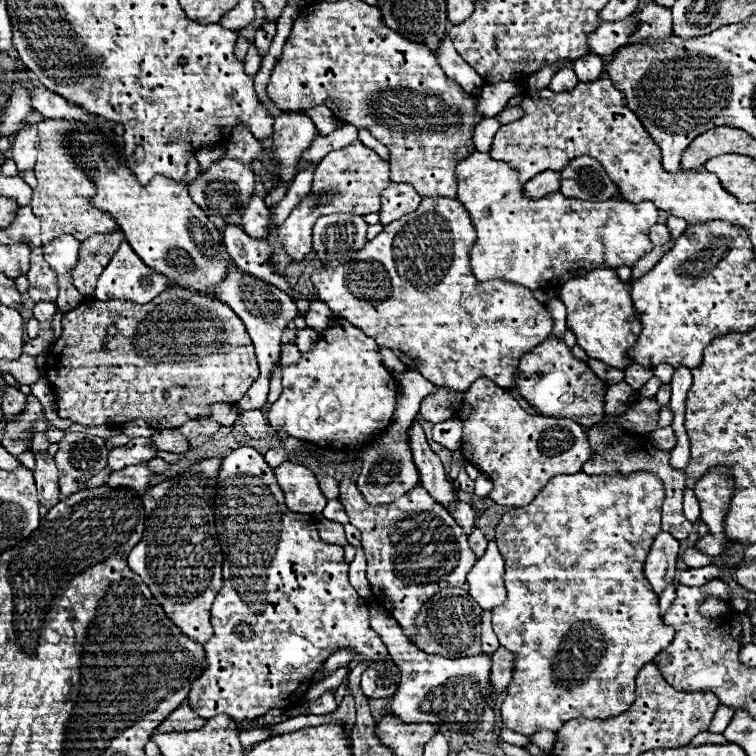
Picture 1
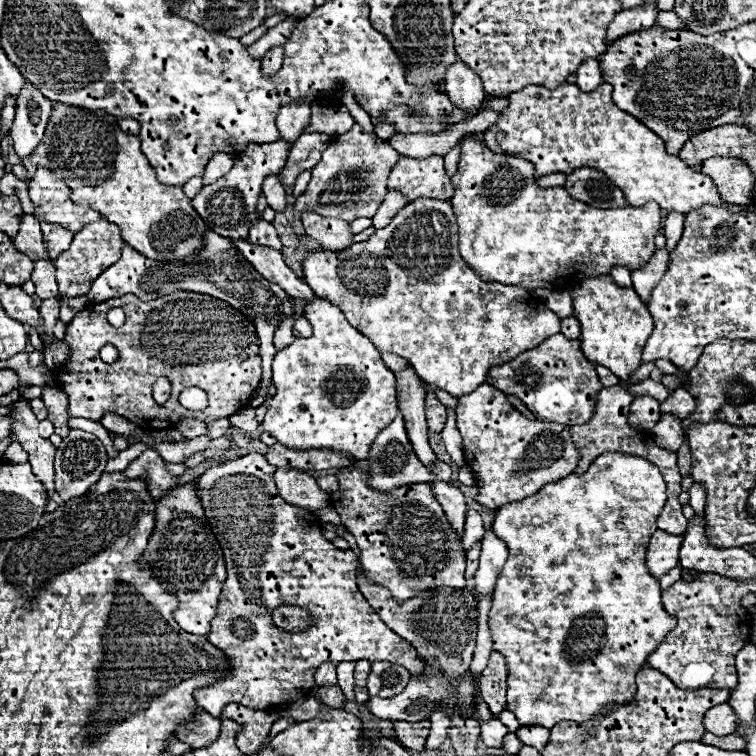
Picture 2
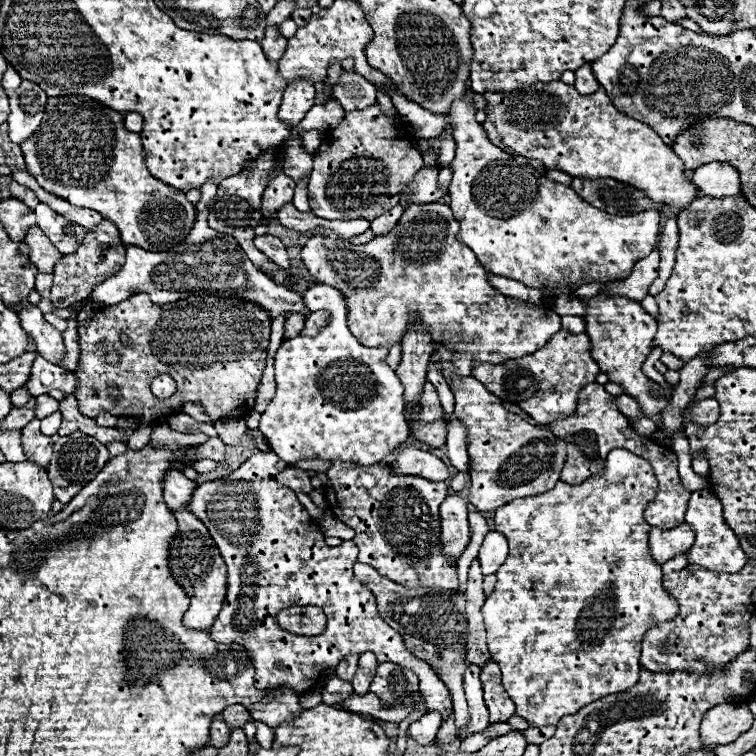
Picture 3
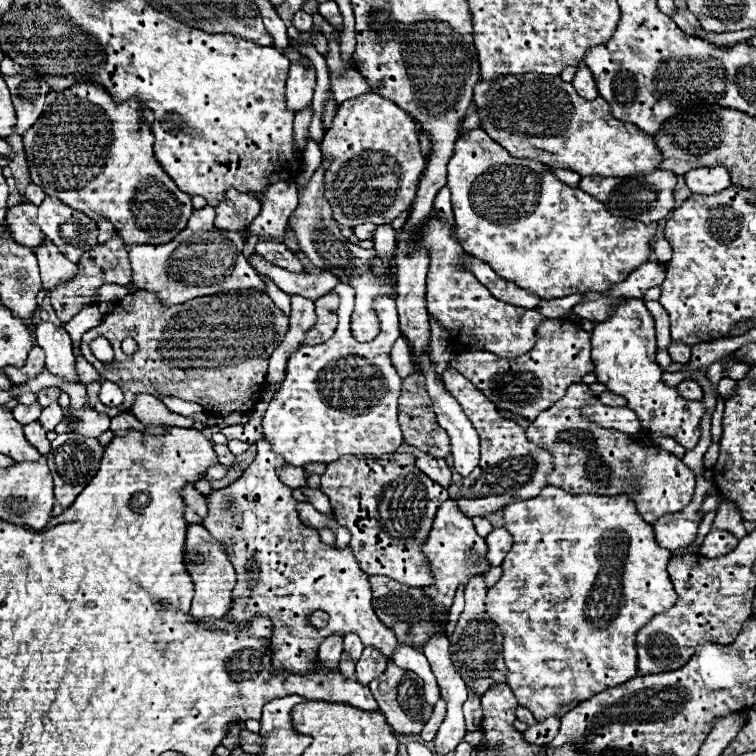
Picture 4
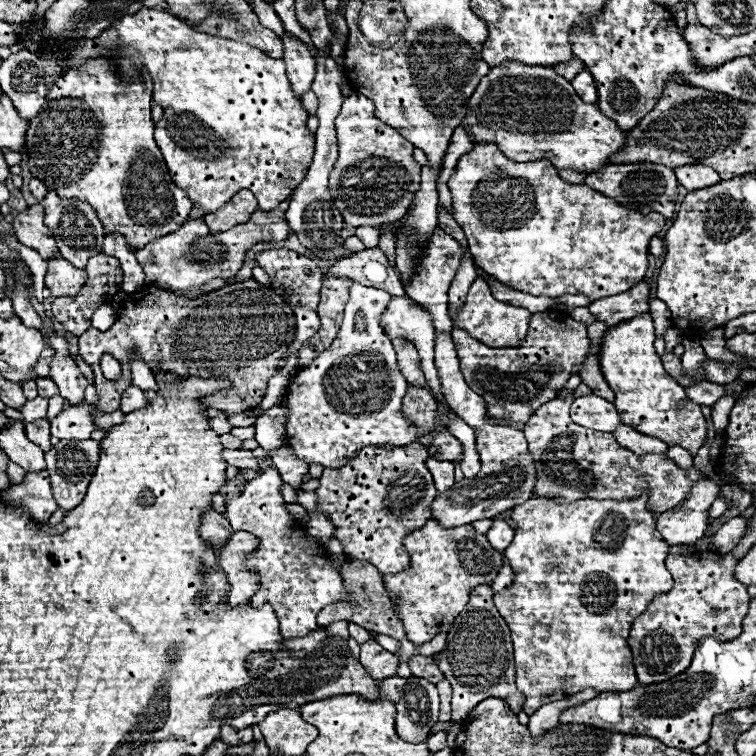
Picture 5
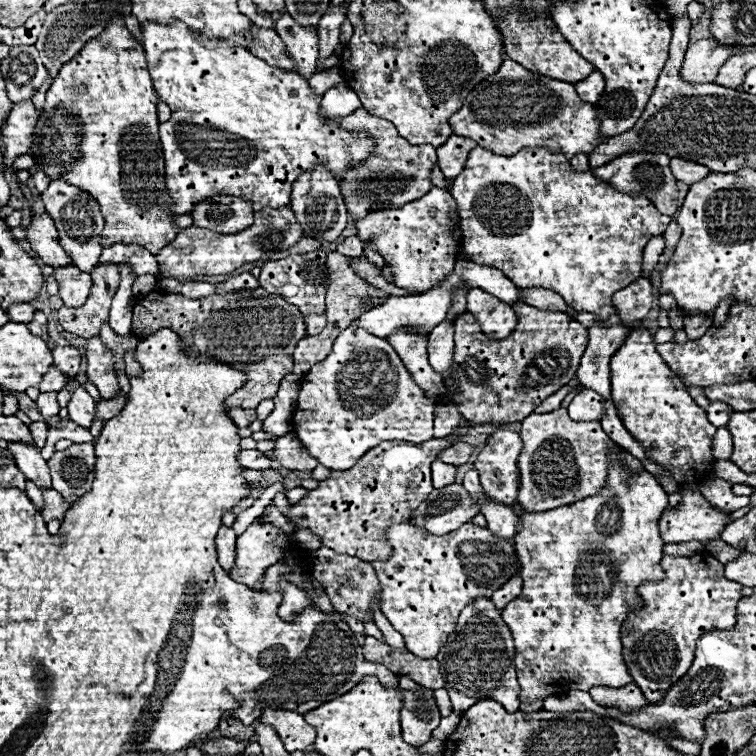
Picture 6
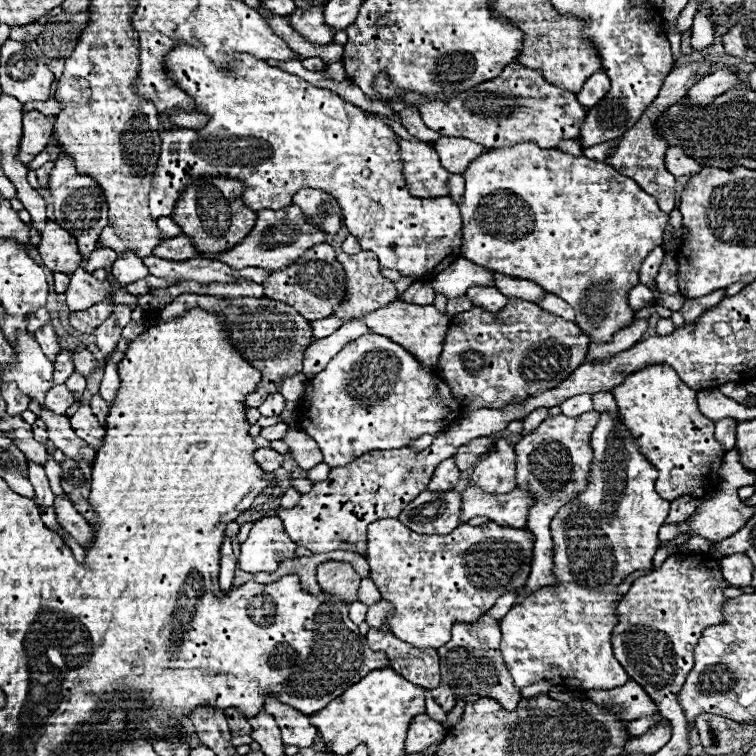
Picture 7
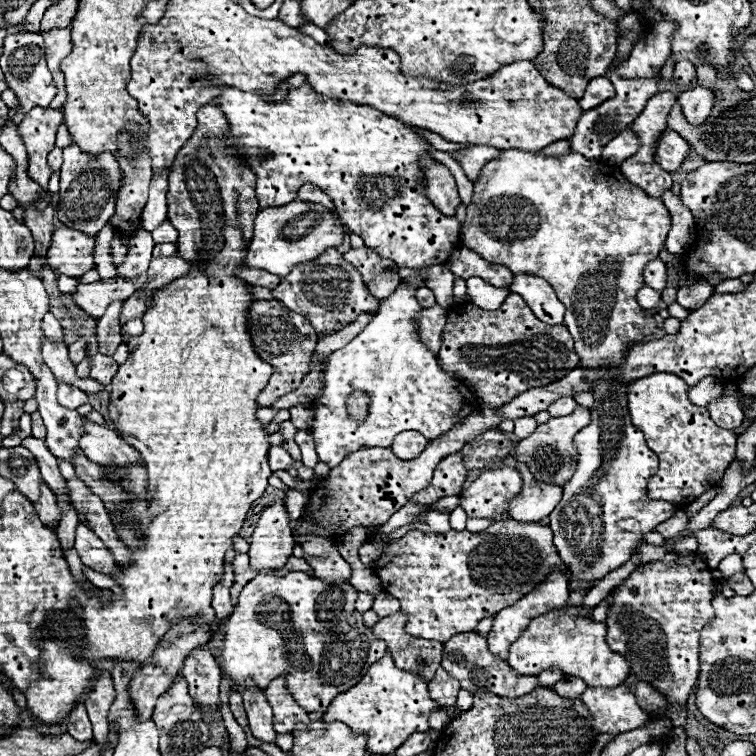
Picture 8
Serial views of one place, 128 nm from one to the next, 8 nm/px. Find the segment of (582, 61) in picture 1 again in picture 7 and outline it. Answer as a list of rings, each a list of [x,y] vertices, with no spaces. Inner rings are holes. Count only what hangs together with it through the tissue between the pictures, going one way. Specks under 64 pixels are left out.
[[[596,72],[596,74],[592,74],[592,76],[586,80],[586,84],[582,86],[582,90],[578,92],[578,100],[580,100],[582,106],[592,108],[592,106],[596,106],[596,104],[604,98],[604,94],[606,94],[608,90],[610,90],[610,80],[608,80],[608,76],[606,76],[604,72]]]

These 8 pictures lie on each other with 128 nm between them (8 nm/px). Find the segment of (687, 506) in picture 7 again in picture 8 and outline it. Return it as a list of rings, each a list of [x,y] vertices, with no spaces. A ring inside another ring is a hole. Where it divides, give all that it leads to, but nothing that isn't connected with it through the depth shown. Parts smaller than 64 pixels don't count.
[[[680,508],[680,510],[676,510],[676,514],[672,516],[672,518],[668,518],[668,522],[662,522],[656,530],[664,536],[664,538],[672,538],[672,536],[676,536],[676,534],[680,534],[680,530],[684,532],[686,526],[688,524],[688,516],[686,516],[686,510],[684,508]]]

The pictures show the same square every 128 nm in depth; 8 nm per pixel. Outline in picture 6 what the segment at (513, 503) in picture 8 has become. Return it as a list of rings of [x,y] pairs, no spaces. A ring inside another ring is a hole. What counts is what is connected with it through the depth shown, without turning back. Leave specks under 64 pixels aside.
[[[472,468],[472,470],[466,472],[462,484],[464,484],[466,490],[474,496],[474,500],[484,500],[484,498],[486,498],[484,492],[482,492],[482,486],[480,486],[480,480],[478,480],[478,472],[476,472],[476,468]],[[488,502],[488,504],[482,506],[482,514],[484,514],[486,520],[488,520],[488,530],[492,530],[492,534],[494,534],[496,538],[510,540],[510,538],[516,534],[518,516],[512,512],[510,506]]]

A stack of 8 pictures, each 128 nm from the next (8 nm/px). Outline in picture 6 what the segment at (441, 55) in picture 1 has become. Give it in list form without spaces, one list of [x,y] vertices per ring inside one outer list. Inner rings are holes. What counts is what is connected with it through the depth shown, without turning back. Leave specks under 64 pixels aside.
[[[476,146],[470,154],[468,154],[468,162],[464,166],[464,170],[454,178],[450,194],[456,200],[458,206],[458,214],[460,214],[460,228],[462,228],[462,236],[464,236],[464,252],[472,262],[480,262],[480,264],[488,264],[494,266],[498,270],[502,270],[502,274],[506,278],[510,278],[518,288],[544,288],[544,290],[552,290],[556,294],[560,294],[568,304],[574,306],[576,312],[592,312],[600,318],[608,318],[610,314],[616,314],[614,308],[610,306],[612,302],[612,294],[628,284],[632,284],[636,278],[640,278],[642,274],[642,250],[648,242],[648,238],[656,236],[656,234],[664,234],[666,226],[670,224],[670,216],[660,214],[652,202],[648,202],[646,196],[638,196],[632,198],[624,192],[618,192],[616,188],[612,188],[608,182],[602,182],[598,178],[592,176],[592,172],[574,172],[570,170],[570,162],[562,156],[562,154],[554,154],[548,148],[524,148],[520,150],[516,156],[500,156],[494,154],[490,150],[484,150],[480,146]]]

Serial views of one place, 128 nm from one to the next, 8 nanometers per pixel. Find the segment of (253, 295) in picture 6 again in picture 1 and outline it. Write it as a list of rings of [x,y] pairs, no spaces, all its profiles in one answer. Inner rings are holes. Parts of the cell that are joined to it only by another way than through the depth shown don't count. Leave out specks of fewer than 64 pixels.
[[[166,290],[164,294],[158,294],[152,302],[144,304],[144,306],[136,306],[130,302],[120,302],[120,300],[108,300],[108,302],[100,302],[100,300],[92,300],[92,302],[82,302],[78,308],[74,308],[72,312],[62,316],[62,324],[64,324],[64,332],[62,336],[50,346],[48,358],[46,358],[46,378],[48,384],[52,386],[54,394],[58,396],[58,416],[64,420],[72,420],[78,422],[82,426],[120,426],[124,422],[130,420],[138,420],[144,418],[154,430],[162,430],[162,428],[178,428],[182,424],[186,424],[188,420],[196,420],[202,414],[210,414],[210,406],[216,402],[228,402],[228,404],[236,404],[246,390],[252,386],[252,382],[256,382],[258,378],[258,362],[256,362],[256,354],[254,354],[254,346],[252,340],[244,328],[244,324],[240,322],[240,318],[228,308],[224,306],[224,302],[220,300],[212,300],[210,296],[202,296],[196,294],[192,290]],[[114,324],[118,328],[118,334],[110,340],[106,340],[104,346],[104,334],[108,330],[108,326]],[[164,392],[170,392],[170,396],[166,398]]]

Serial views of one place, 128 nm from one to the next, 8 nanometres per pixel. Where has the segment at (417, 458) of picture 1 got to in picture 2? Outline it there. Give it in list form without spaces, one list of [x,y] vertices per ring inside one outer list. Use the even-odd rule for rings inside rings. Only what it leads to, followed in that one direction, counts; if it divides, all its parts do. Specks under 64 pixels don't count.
[[[410,366],[402,372],[398,372],[396,378],[398,378],[398,406],[404,414],[408,438],[410,438],[420,462],[424,462],[428,468],[432,468],[432,464],[436,462],[436,454],[432,452],[432,448],[428,444],[428,436],[426,436],[428,426],[426,426],[426,418],[424,418],[424,398],[426,398],[424,388],[422,388],[420,378],[416,376],[414,368],[410,368]],[[434,480],[430,482],[432,486],[432,492],[436,494],[436,500],[442,504],[446,516],[448,516],[448,522],[454,526],[456,534],[462,536],[462,530],[464,530],[464,514],[466,514],[466,500],[464,500],[464,494],[460,492],[460,488],[448,484],[448,482],[440,482],[440,480]]]

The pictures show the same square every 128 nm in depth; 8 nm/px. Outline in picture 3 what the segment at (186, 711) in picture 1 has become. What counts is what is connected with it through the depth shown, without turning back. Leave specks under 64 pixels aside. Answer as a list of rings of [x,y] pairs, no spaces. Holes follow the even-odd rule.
[[[220,718],[212,720],[212,724],[210,724],[210,742],[208,742],[208,746],[222,748],[222,746],[228,742],[228,736],[230,736],[228,726],[226,726]]]

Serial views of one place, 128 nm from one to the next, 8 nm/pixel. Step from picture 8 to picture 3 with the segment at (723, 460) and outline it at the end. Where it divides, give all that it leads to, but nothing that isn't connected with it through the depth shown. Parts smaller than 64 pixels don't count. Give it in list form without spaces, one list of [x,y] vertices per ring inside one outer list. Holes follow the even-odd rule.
[[[598,294],[584,300],[586,304],[586,334],[590,338],[590,354],[598,362],[600,370],[608,374],[610,382],[620,384],[628,396],[636,398],[648,418],[652,418],[658,424],[658,412],[668,406],[670,400],[656,400],[650,396],[650,384],[652,380],[642,374],[642,364],[646,356],[652,350],[652,340],[656,334],[656,318],[650,316],[640,302],[630,300],[626,296],[610,296],[610,294]],[[706,398],[700,404],[684,410],[684,424],[686,422],[696,422],[700,426],[710,426],[712,422],[716,422],[718,416],[720,416],[718,402],[714,398]]]

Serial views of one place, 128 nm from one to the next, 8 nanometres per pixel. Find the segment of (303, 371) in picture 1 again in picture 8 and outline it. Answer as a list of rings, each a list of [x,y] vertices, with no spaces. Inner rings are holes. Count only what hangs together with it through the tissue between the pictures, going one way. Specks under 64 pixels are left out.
[[[412,286],[396,288],[396,292],[384,300],[380,310],[370,320],[370,324],[352,342],[348,342],[340,350],[334,350],[328,356],[328,364],[324,370],[324,388],[312,402],[314,422],[310,428],[320,462],[326,462],[330,468],[336,468],[348,454],[352,454],[356,450],[376,448],[376,446],[390,448],[394,438],[406,430],[416,430],[416,432],[424,434],[428,440],[434,440],[440,434],[454,428],[466,416],[476,414],[476,410],[466,410],[466,408],[478,408],[478,402],[472,396],[472,392],[464,384],[450,378],[438,366],[436,356],[416,336],[416,320],[418,320],[420,310],[422,310],[422,306],[416,302]],[[354,390],[362,390],[370,398],[368,414],[366,414],[364,422],[356,422],[354,418],[350,418],[350,414],[346,410],[348,408],[346,400]]]

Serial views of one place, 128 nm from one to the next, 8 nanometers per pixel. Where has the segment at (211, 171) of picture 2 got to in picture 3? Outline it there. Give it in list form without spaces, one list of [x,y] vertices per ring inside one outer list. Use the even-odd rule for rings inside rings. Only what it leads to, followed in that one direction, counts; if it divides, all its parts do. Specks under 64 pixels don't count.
[[[210,180],[200,188],[202,200],[196,204],[196,222],[186,240],[178,246],[174,246],[170,252],[148,252],[138,246],[126,248],[126,262],[124,268],[118,270],[118,274],[112,274],[92,290],[92,302],[98,306],[112,306],[116,302],[122,302],[124,298],[130,298],[130,294],[144,292],[150,296],[154,304],[164,302],[176,302],[180,298],[196,296],[196,294],[224,294],[234,298],[244,298],[248,302],[256,302],[268,310],[270,320],[274,320],[282,312],[300,312],[290,314],[284,322],[284,338],[292,338],[300,334],[304,326],[304,316],[308,316],[308,308],[302,302],[300,294],[292,294],[292,290],[272,282],[264,272],[256,270],[256,266],[248,264],[248,256],[238,246],[238,242],[228,236],[212,230],[206,222],[208,214],[208,200],[216,196],[216,184]]]

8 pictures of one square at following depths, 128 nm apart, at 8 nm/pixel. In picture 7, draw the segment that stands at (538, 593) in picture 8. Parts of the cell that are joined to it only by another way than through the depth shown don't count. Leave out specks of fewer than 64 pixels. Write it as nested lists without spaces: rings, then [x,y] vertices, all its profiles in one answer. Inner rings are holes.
[[[586,412],[578,418],[568,418],[564,414],[550,416],[540,422],[530,434],[522,436],[516,448],[516,486],[520,490],[528,490],[532,494],[534,504],[528,510],[528,530],[534,534],[534,556],[532,556],[532,572],[524,586],[524,594],[518,594],[516,602],[538,588],[550,586],[554,582],[552,574],[552,540],[548,522],[556,516],[556,510],[582,494],[588,484],[588,474],[592,468],[594,452],[590,446],[590,434],[600,420],[600,412]]]

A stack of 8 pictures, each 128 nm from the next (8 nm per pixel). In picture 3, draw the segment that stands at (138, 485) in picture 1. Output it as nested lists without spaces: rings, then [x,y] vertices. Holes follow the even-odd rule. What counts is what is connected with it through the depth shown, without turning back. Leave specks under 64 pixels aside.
[[[162,424],[162,426],[156,426],[156,428],[152,430],[152,436],[150,436],[150,438],[152,438],[150,444],[152,444],[154,448],[160,449],[166,445],[170,449],[179,449],[184,446],[202,444],[206,442],[209,437],[201,432],[197,434],[176,432],[172,430],[170,426]],[[174,468],[168,470],[164,478],[164,486],[162,486],[162,496],[164,496],[166,506],[174,510],[188,504],[192,496],[192,488],[196,488],[196,482],[188,480],[184,474],[176,472]]]

